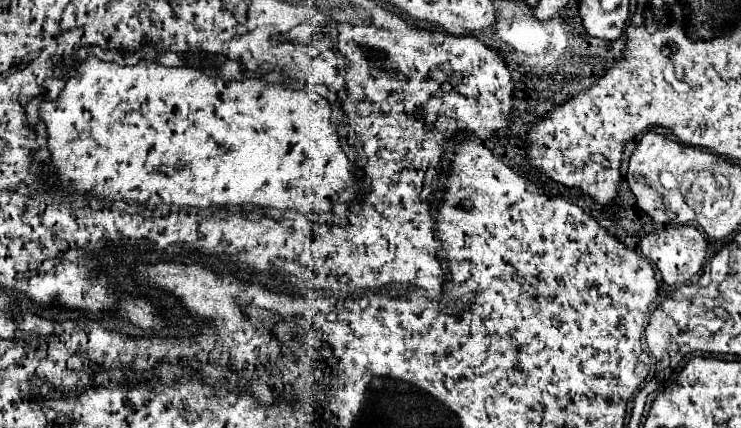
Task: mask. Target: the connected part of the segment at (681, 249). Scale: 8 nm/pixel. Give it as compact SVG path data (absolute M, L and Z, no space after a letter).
M692 225L654 231L646 235L640 243L644 256L650 261L654 261L654 265L662 273L662 279L668 285L682 285L682 283L692 281L700 273L700 269L706 261L706 247L708 247L706 237Z

